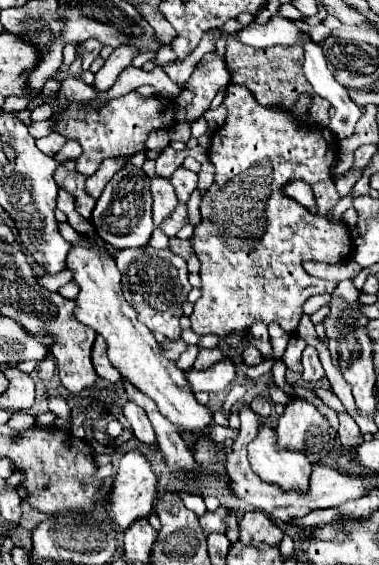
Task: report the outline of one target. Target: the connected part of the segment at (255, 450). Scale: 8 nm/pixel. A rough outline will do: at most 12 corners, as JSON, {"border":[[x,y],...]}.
{"border":[[264,425],[248,445],[252,471],[284,491],[304,493],[312,463],[276,451]]}

